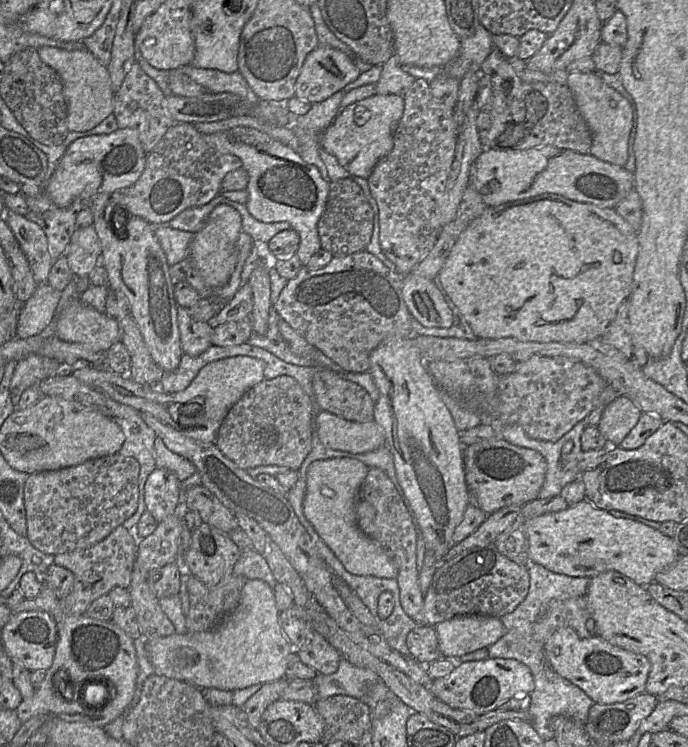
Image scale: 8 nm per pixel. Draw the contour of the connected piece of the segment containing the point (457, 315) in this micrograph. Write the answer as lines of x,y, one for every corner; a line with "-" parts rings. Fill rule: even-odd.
437,276
434,284
443,296
443,299
452,312
453,324
449,328
427,328
422,326
414,317
411,325
415,335
433,336
439,338
457,338
463,340
477,340
477,336
471,330
469,324
445,292
440,279

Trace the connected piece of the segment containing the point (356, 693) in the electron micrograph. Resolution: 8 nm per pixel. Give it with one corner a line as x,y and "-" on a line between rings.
341,657
336,672
330,675
317,673
312,679
316,686
315,701
333,695
363,699
378,680
380,678
372,670
357,667

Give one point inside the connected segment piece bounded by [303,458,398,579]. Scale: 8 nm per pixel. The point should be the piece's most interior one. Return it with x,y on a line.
332,485

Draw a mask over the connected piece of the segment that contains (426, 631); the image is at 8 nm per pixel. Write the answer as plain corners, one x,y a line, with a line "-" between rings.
418,625
406,639
409,655
423,664
442,658
435,627

